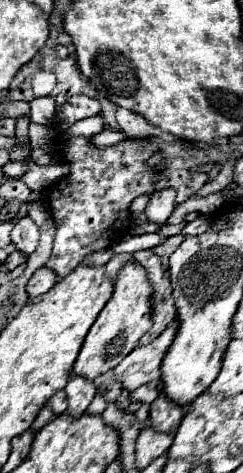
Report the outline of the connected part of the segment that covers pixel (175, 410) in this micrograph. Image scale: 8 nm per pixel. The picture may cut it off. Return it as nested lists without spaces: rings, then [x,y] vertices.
[[[159,394],[151,404],[151,426],[159,432],[171,432],[183,416],[183,408],[179,404],[169,402],[165,394]]]

